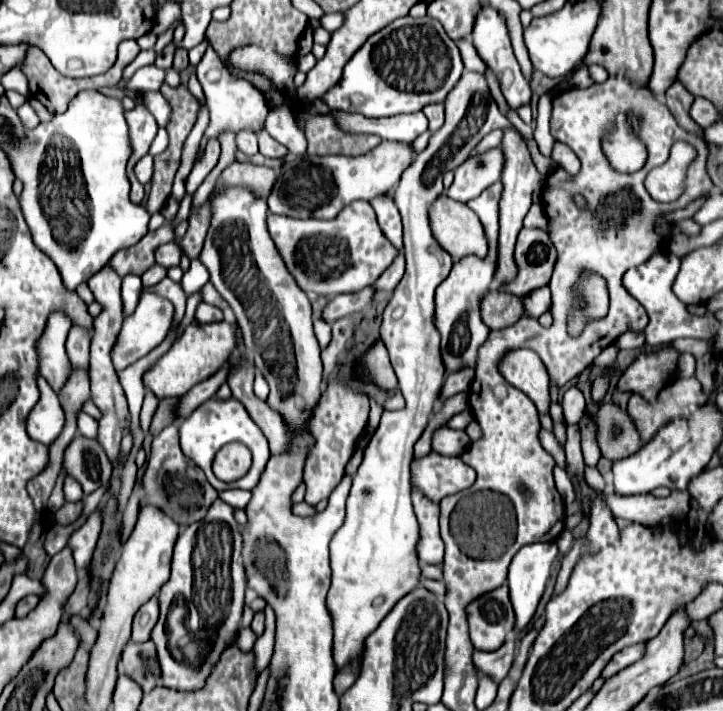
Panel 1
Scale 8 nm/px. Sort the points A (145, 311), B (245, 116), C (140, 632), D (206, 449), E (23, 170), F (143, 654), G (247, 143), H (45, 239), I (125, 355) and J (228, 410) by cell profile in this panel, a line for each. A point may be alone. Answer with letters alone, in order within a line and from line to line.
A I
B
C
D J
E H
F
G

